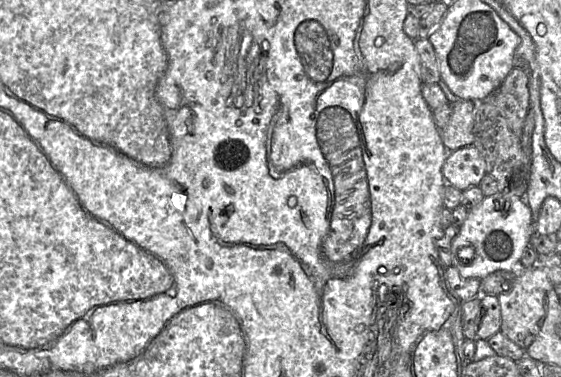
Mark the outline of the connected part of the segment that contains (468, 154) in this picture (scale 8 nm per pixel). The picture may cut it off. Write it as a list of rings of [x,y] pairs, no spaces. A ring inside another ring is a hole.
[[[473,145],[448,153],[442,167],[445,183],[461,192],[478,186],[486,173],[486,163]]]

